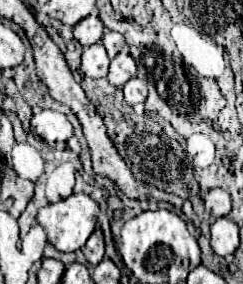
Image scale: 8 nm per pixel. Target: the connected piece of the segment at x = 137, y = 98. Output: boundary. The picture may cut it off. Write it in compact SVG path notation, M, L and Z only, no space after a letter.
M131 78L123 86L123 94L125 94L125 102L129 106L135 106L139 102L145 102L145 98L147 98L147 82L143 82L139 78Z

